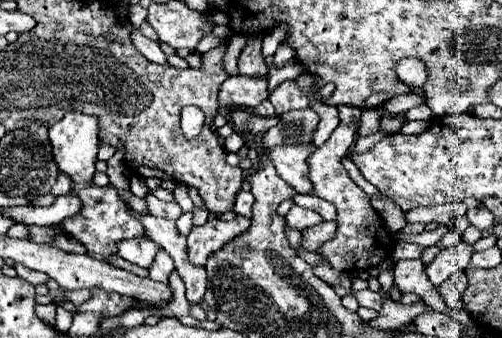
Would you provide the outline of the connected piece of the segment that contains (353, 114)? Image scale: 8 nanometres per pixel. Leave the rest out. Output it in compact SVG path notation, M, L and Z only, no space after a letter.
M349 105L338 106L339 118L341 118L340 123L350 124L351 122L356 122L360 120L362 111L360 109L351 109L357 108Z

